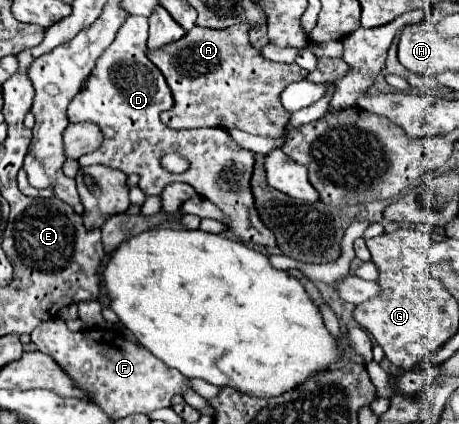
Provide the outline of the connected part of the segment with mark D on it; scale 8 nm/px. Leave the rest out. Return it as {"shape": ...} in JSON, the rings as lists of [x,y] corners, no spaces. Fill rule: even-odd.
{"shape":[[[128,16],[126,22],[122,24],[122,28],[116,34],[116,40],[110,44],[110,48],[96,62],[96,68],[90,74],[88,86],[82,92],[78,92],[76,98],[70,102],[70,106],[68,106],[68,120],[70,122],[94,122],[94,124],[100,126],[100,130],[104,135],[103,144],[99,149],[79,158],[80,167],[101,164],[108,166],[108,168],[122,170],[124,174],[138,174],[140,176],[138,188],[146,196],[160,194],[164,190],[164,186],[172,184],[172,182],[190,184],[196,190],[196,194],[200,194],[202,198],[208,198],[212,204],[216,204],[230,218],[230,230],[236,236],[240,236],[242,242],[252,242],[252,244],[262,244],[266,248],[274,248],[276,238],[266,228],[266,224],[262,224],[262,220],[258,216],[258,210],[254,210],[254,196],[250,192],[250,176],[252,176],[252,168],[254,168],[254,152],[240,148],[232,140],[228,130],[224,130],[224,128],[174,130],[174,128],[168,128],[168,126],[164,126],[160,122],[160,112],[170,110],[174,106],[174,98],[172,98],[172,92],[170,92],[162,72],[146,56],[146,50],[148,50],[146,40],[148,40],[148,18],[144,18],[144,16]],[[168,152],[176,152],[176,154],[188,158],[188,162],[190,162],[188,172],[184,172],[180,176],[172,176],[172,174],[164,172],[160,168],[160,156],[168,154]]]}

